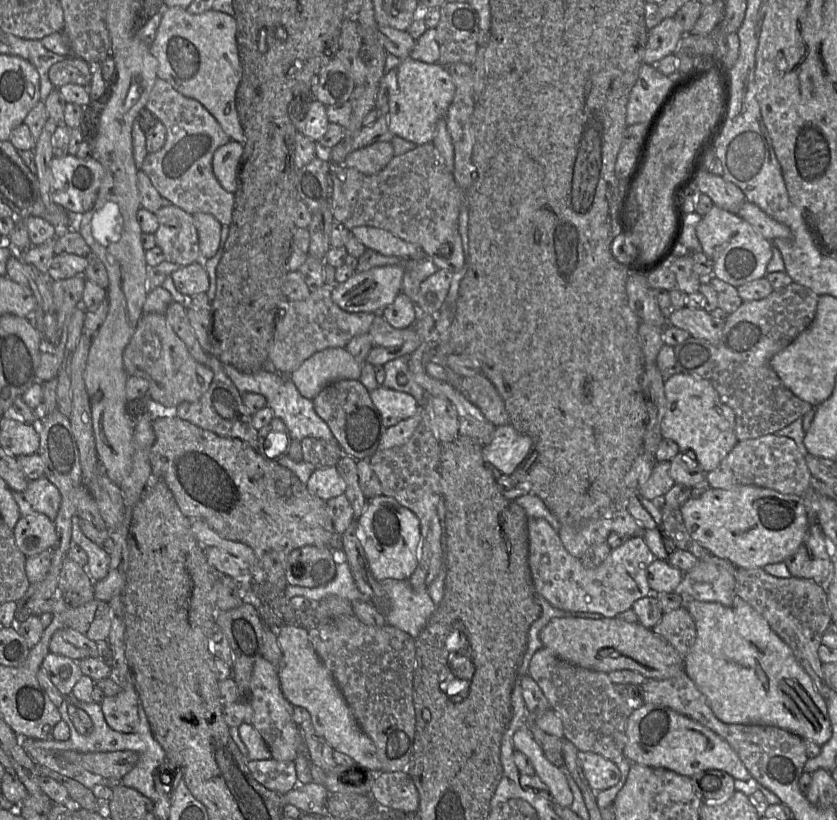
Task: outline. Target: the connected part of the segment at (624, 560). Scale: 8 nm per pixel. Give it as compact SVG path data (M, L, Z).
M528 518L528 542L529 542L529 556L528 556L529 568L533 584L536 590L536 594L539 594L542 597L544 597L555 608L564 611L598 613L606 618L617 618L618 614L632 609L633 604L637 600L649 596L650 594L655 594L650 589L647 574L649 565L656 559L656 557L646 545L642 536L630 537L624 544L617 548L612 549L607 559L600 566L593 569L586 568L582 564L581 559L575 558L567 552L567 550L565 549L561 542L558 532L543 518Z

